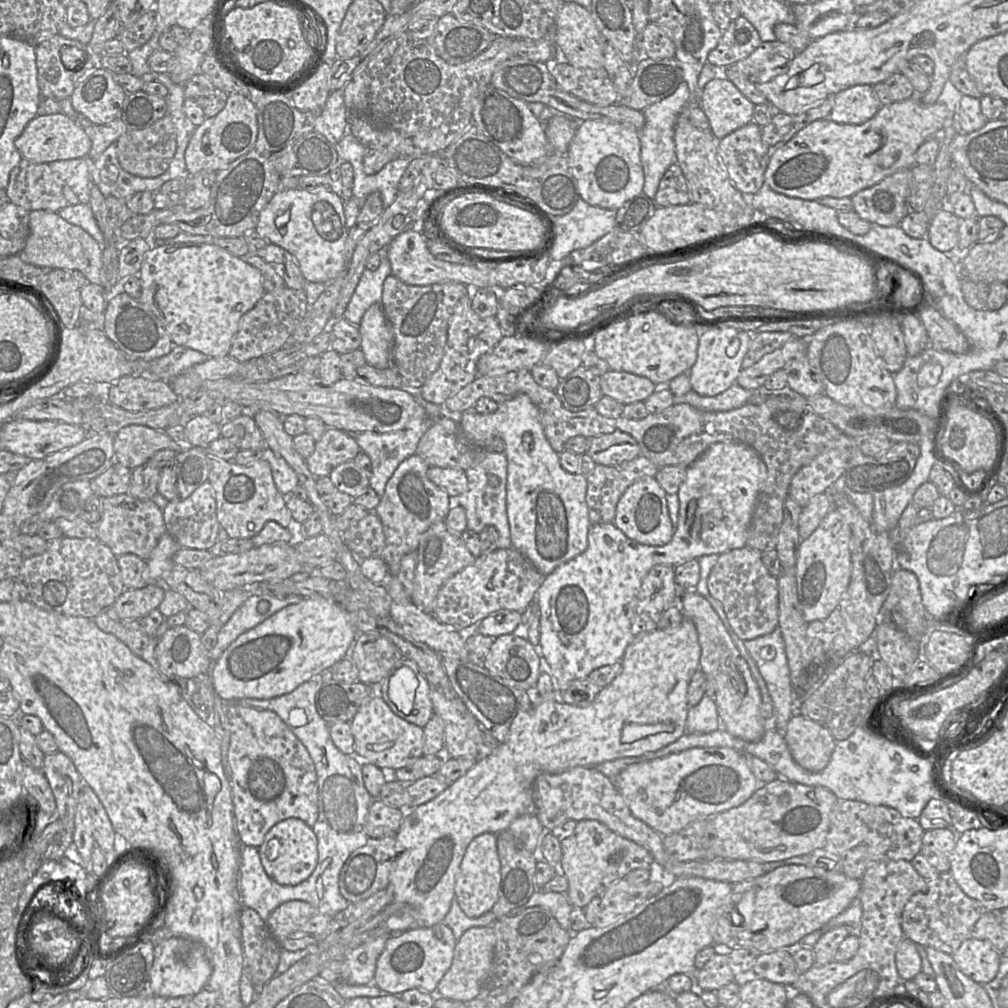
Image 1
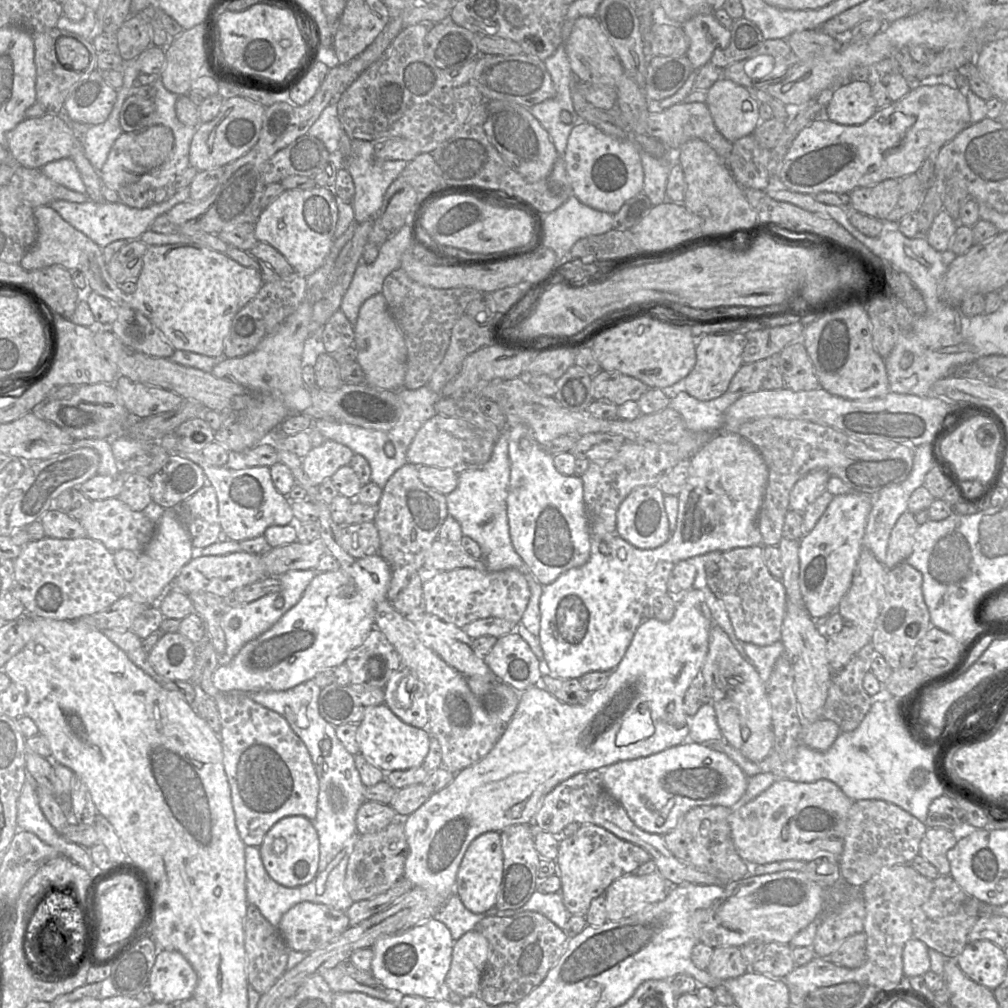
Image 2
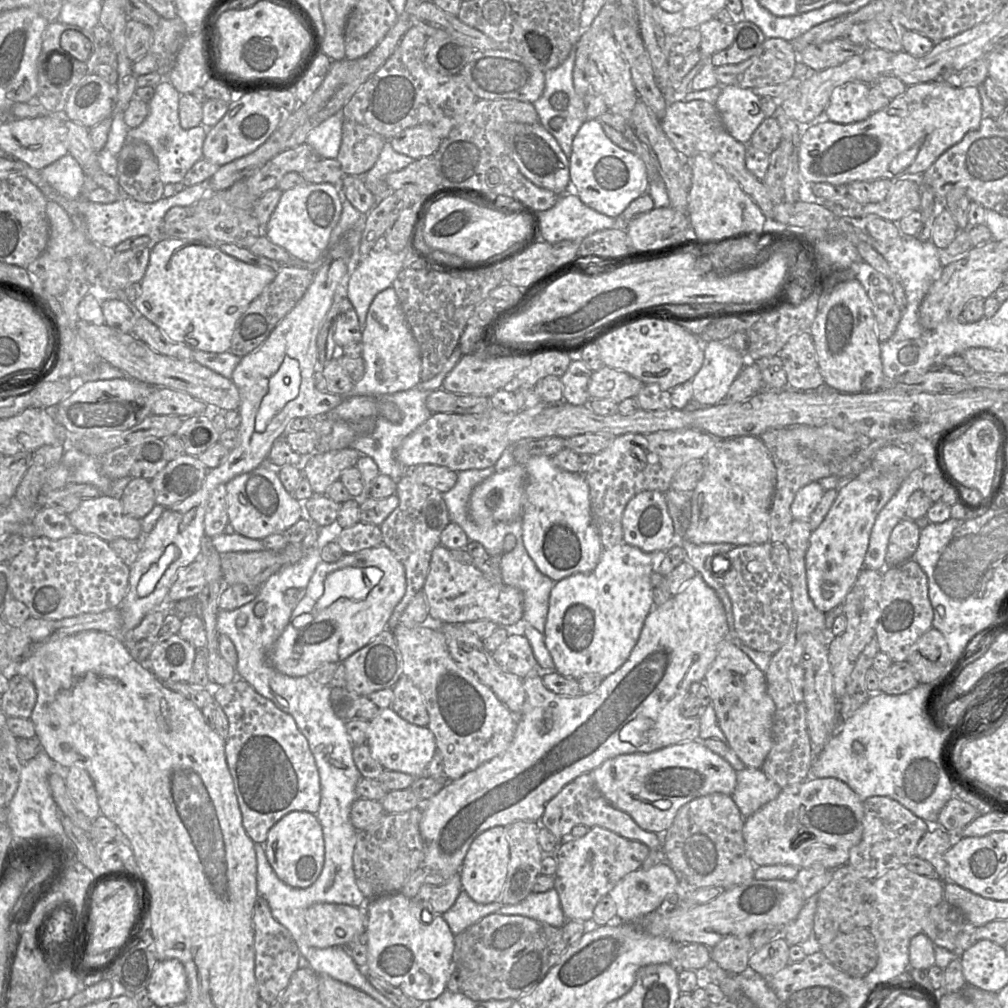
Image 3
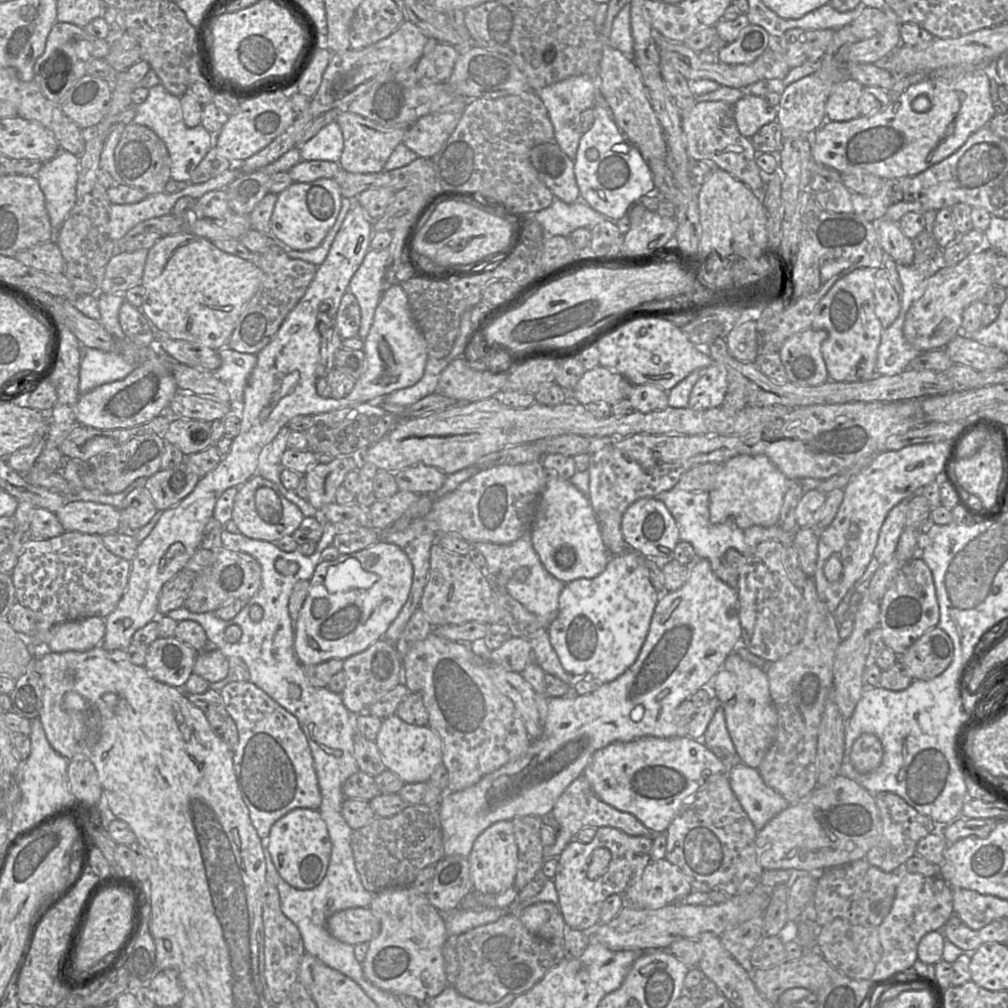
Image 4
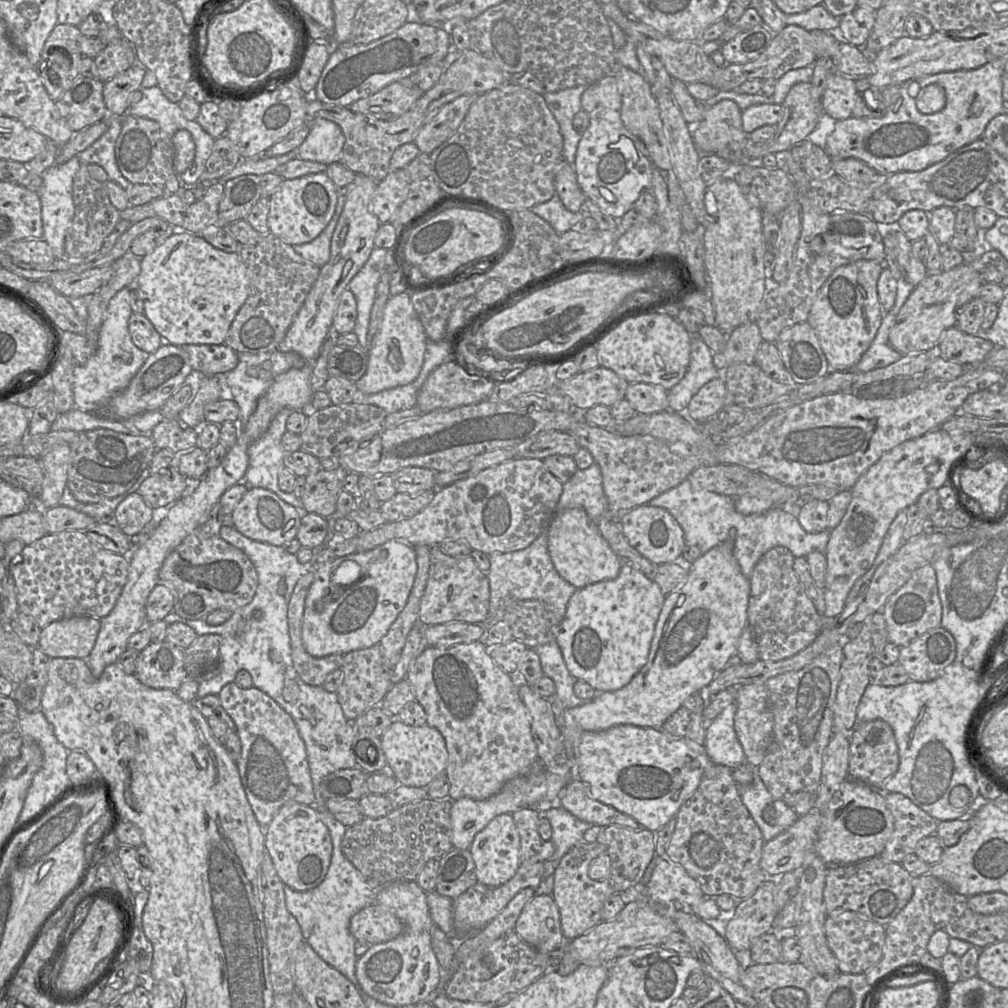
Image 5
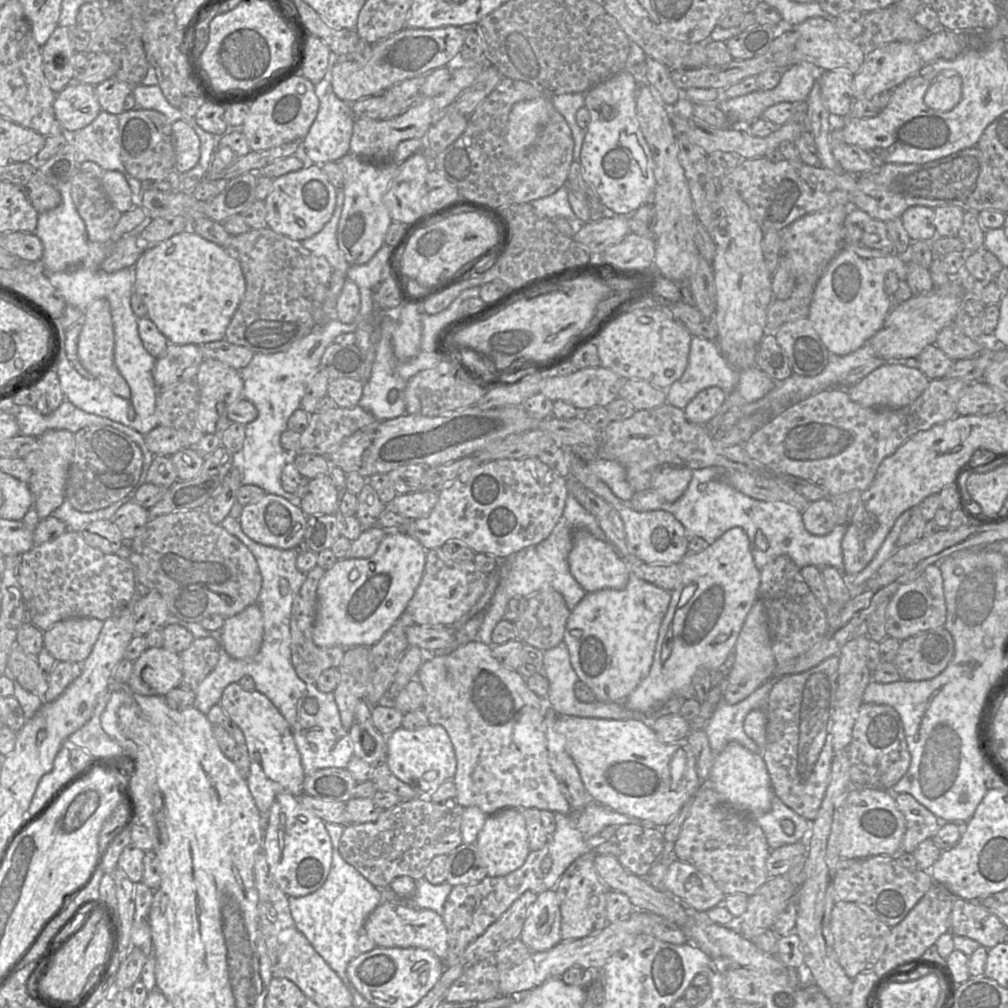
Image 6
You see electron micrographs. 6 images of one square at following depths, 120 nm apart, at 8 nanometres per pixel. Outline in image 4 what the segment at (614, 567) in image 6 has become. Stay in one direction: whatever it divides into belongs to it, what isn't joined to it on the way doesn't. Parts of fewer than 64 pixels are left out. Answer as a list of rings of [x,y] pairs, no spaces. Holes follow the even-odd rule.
[[[548,473],[530,532],[533,548],[545,569],[565,584],[580,578],[595,578],[614,556],[603,542],[599,521],[589,498],[570,480],[556,474]]]

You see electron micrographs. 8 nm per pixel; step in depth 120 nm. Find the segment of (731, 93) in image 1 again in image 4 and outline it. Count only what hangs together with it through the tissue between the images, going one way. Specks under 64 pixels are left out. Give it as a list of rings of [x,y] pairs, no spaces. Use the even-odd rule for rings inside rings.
[[[745,94],[734,105],[734,118],[737,128],[742,136],[751,139],[759,129],[777,119],[777,107],[771,106],[763,97]]]

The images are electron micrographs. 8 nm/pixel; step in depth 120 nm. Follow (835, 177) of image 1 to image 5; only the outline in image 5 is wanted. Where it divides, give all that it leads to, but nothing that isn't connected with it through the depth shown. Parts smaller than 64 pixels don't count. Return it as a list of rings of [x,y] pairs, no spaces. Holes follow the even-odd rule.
[[[999,57],[976,69],[941,72],[906,81],[900,85],[898,99],[887,108],[884,116],[879,118],[851,116],[838,120],[834,131],[826,140],[825,151],[831,158],[859,159],[881,175],[924,170],[946,159],[960,148],[982,138],[988,123],[1002,113],[1005,62],[1006,57]],[[932,84],[938,84],[944,88],[946,105],[936,113],[923,114],[918,110],[916,101],[925,88]]]

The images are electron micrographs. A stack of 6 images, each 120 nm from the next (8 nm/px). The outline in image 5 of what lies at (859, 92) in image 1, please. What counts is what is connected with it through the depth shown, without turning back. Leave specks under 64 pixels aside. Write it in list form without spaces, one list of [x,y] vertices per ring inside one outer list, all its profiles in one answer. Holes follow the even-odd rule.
[[[834,73],[829,77],[822,96],[822,111],[836,120],[851,117],[857,92],[855,79]]]

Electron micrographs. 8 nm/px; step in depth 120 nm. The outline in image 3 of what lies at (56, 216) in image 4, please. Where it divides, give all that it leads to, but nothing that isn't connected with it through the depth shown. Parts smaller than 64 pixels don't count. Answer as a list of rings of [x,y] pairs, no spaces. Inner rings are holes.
[[[66,154],[40,172],[44,179],[63,196],[70,199],[80,196],[86,175],[71,154]]]

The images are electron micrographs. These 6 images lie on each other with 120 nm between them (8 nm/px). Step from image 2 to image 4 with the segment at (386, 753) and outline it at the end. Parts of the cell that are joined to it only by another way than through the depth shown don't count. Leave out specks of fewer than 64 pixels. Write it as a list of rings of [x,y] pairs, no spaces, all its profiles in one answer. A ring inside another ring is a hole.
[[[396,714],[382,719],[375,742],[386,769],[395,773],[406,784],[428,782],[442,763],[443,742],[440,736],[428,725],[407,724]]]

